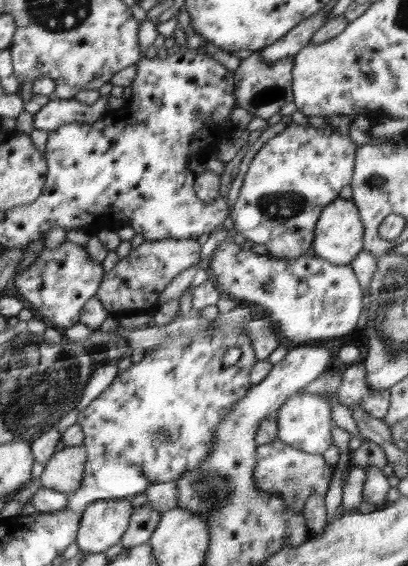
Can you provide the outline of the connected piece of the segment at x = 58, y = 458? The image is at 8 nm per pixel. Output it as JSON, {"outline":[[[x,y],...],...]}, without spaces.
{"outline":[[[84,445],[65,446],[48,460],[39,477],[42,487],[68,495],[82,486],[89,456]]]}

